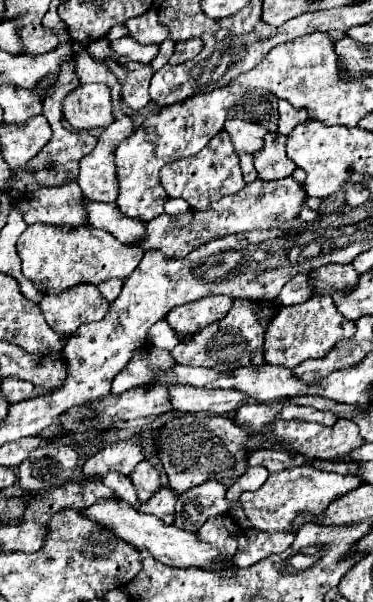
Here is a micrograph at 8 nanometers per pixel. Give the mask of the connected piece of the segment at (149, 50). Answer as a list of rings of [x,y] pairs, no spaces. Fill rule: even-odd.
[[[122,38],[122,40],[112,42],[112,48],[114,48],[114,52],[118,52],[122,56],[128,56],[142,64],[150,64],[150,60],[158,56],[160,44],[140,44],[132,38]]]

